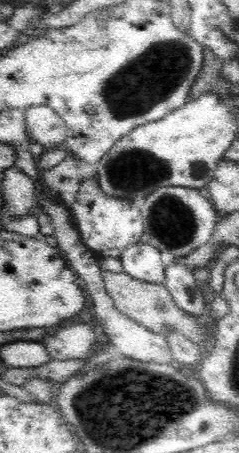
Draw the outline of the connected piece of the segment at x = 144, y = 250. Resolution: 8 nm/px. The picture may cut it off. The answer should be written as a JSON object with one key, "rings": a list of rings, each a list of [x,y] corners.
{"rings":[[[145,240],[125,248],[119,259],[123,271],[133,278],[150,283],[164,280],[166,268],[161,261],[161,252]]]}

